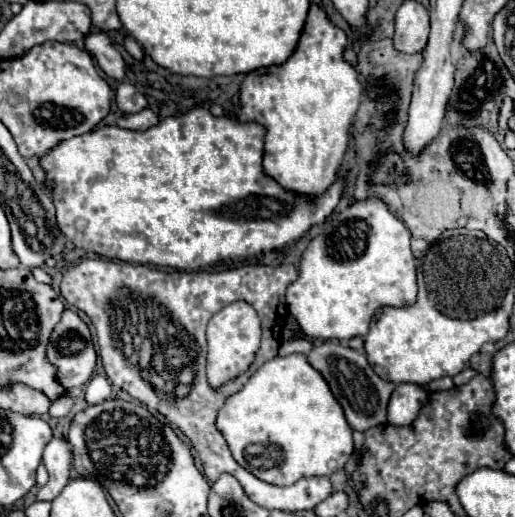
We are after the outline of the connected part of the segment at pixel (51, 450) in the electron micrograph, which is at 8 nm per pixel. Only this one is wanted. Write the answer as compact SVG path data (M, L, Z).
M66 437L52 439L44 449L42 461L48 469L50 479L44 487L40 487L36 499L38 501L52 501L62 491L62 487L70 481L70 467L72 467L70 441Z

